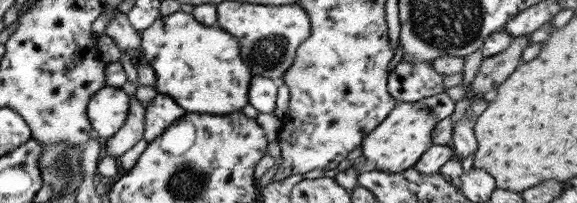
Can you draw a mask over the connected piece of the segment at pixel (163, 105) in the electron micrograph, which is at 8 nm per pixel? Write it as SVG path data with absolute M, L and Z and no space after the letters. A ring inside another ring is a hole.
M158 92L146 106L145 132L143 139L147 143L160 137L172 123L188 113L172 97Z

